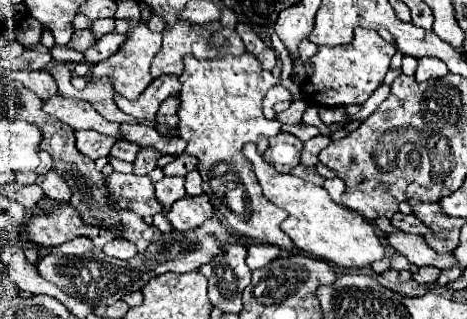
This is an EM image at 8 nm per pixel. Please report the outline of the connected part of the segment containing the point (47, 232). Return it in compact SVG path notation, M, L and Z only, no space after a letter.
M69 203L61 205L59 209L51 211L51 213L33 215L25 229L27 229L27 235L31 241L37 241L47 247L61 245L79 235L85 235L95 245L93 253L99 253L105 243L109 243L113 237L119 235L119 231L103 231L97 227L83 225L79 213L75 213L75 209Z

